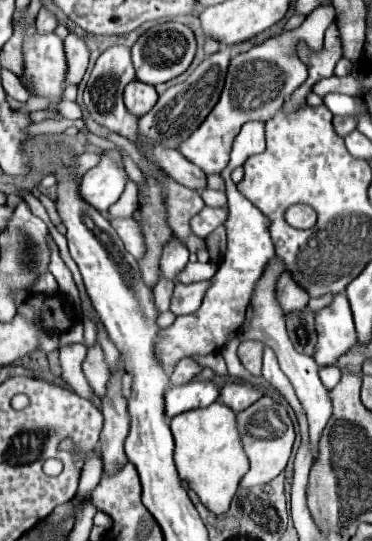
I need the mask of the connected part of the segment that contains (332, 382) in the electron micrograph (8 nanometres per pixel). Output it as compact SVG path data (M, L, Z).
M336 366L320 368L320 380L324 382L324 386L326 386L328 390L332 390L332 388L340 382L340 376L342 376L342 372L340 372Z

